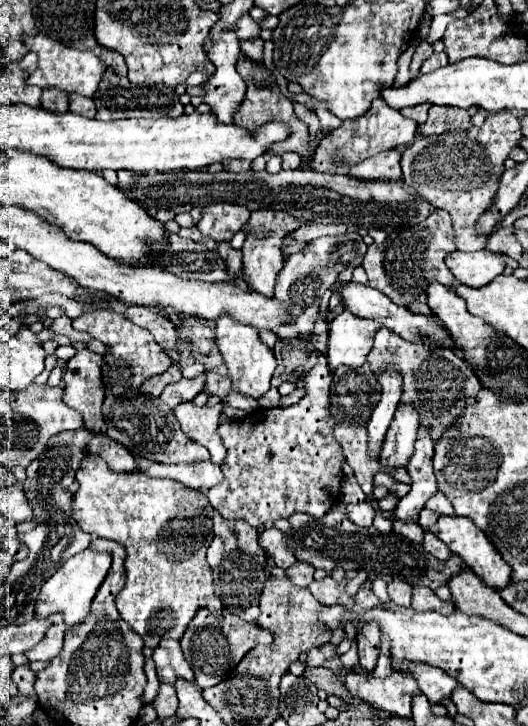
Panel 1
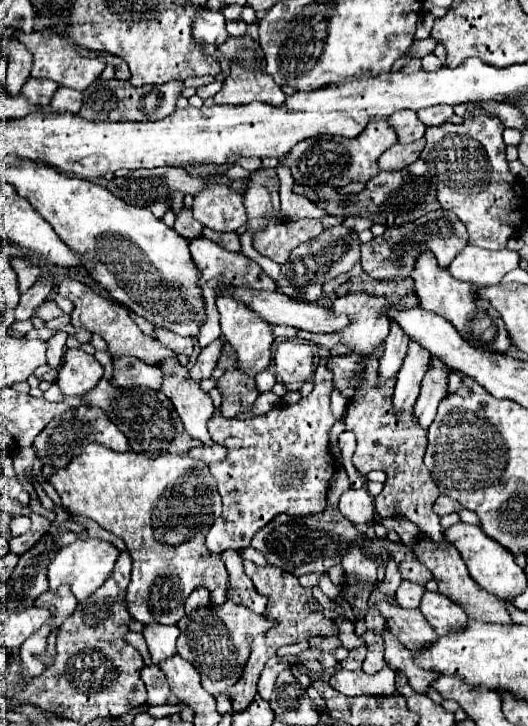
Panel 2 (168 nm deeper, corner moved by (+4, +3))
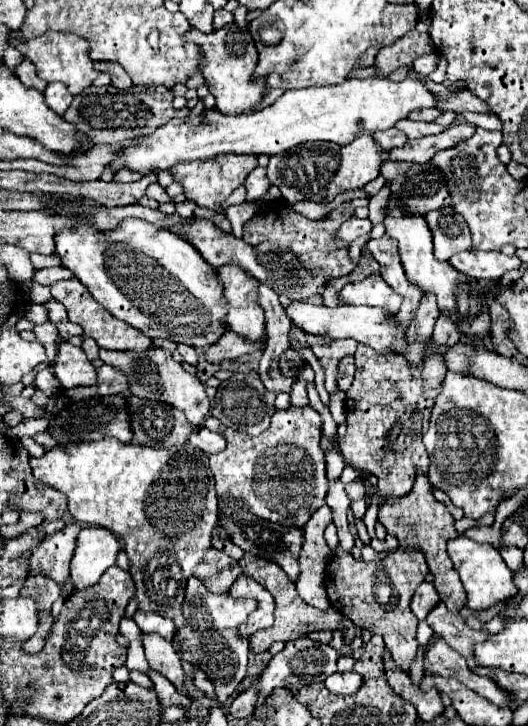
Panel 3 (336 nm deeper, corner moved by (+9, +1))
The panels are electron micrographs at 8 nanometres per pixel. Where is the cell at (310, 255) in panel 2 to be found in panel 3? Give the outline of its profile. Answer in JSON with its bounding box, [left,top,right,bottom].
[337,217,373,243]

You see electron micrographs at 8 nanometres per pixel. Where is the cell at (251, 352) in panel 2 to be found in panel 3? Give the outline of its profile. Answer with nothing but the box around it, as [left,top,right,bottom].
[217,265,265,341]

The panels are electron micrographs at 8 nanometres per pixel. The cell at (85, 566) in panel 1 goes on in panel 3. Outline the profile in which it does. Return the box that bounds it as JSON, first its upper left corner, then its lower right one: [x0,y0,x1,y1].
[71,527,121,589]

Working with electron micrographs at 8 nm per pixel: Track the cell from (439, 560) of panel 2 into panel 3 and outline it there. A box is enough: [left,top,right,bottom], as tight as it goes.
[379,469,465,613]

